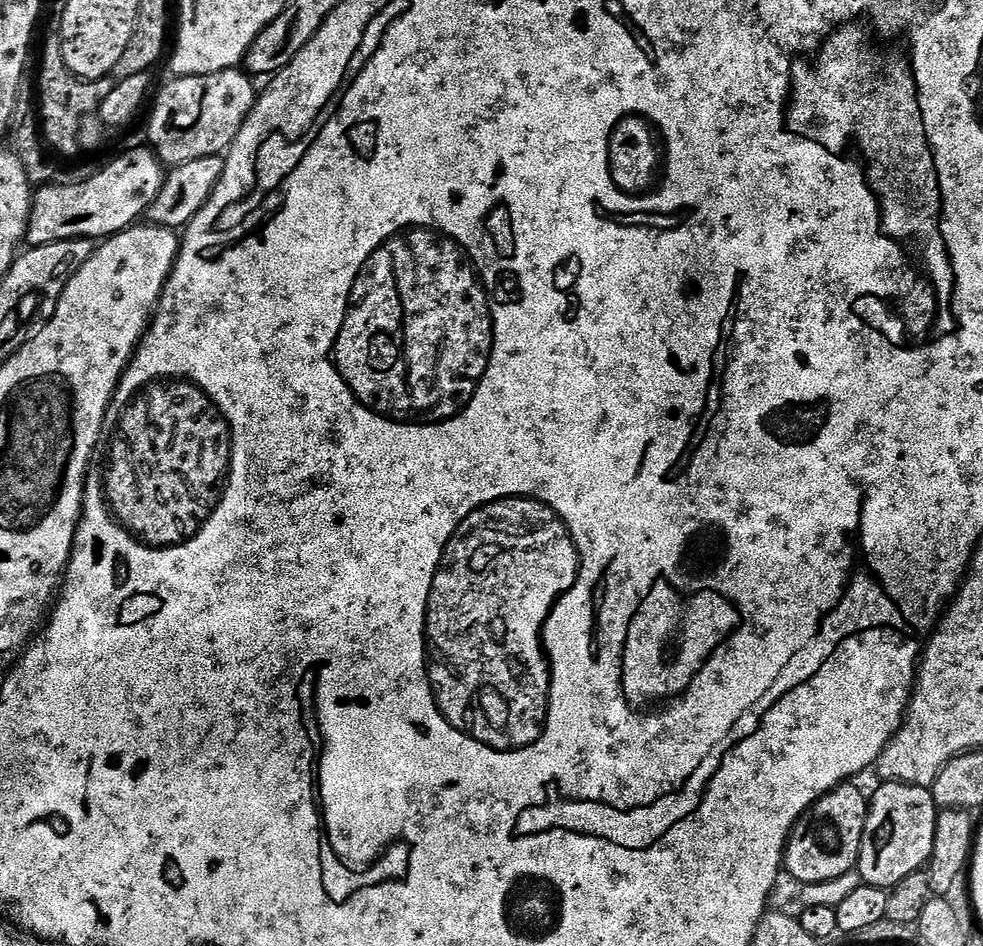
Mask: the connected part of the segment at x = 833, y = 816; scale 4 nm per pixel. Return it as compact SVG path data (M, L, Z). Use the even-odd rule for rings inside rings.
M845 782L820 797L792 828L784 850L783 871L787 875L789 872L797 880L797 885L830 882L830 878L842 878L842 874L859 865L870 800L854 785Z

